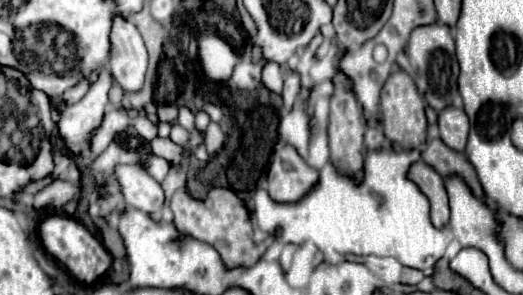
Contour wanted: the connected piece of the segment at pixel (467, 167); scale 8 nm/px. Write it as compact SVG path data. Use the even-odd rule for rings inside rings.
M442 139L428 141L428 149L422 151L422 159L428 165L432 165L432 169L436 169L442 177L452 177L452 175L460 177L468 185L472 195L486 199L472 163L464 157L464 153L458 153L458 151L450 149L448 145L444 145Z

